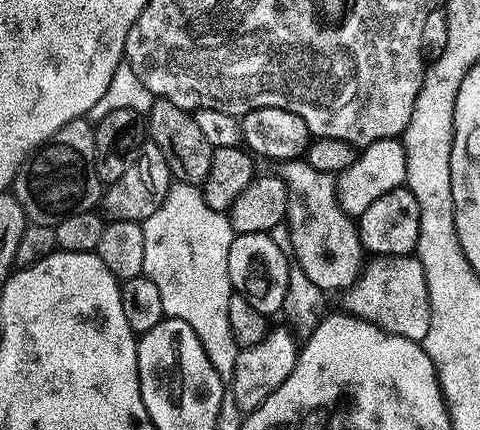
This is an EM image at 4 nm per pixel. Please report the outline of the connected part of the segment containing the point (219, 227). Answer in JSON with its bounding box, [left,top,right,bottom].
[142,181,240,384]

